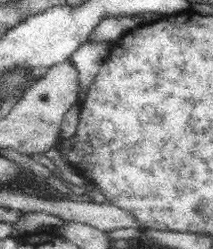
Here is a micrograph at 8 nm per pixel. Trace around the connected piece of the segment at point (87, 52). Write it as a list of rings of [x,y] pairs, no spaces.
[[[86,41],[67,58],[78,73],[78,104],[86,98],[89,85],[95,79],[102,63],[109,56],[109,50],[112,45],[111,42]]]

